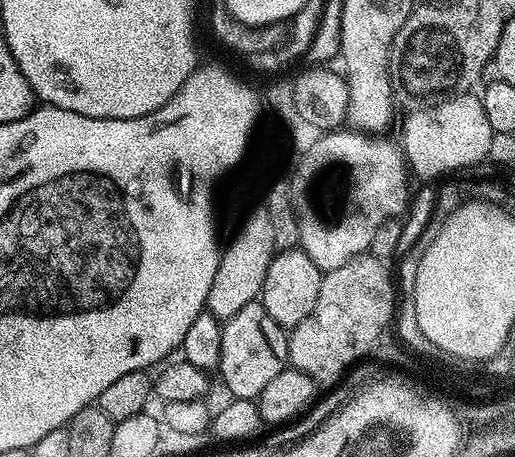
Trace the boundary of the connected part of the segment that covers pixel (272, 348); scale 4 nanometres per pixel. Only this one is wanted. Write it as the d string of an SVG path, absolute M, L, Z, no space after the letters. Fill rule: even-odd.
M256 302L249 306L241 306L237 314L233 314L223 324L223 337L221 338L221 358L219 359L218 375L223 375L223 384L231 391L232 397L241 400L255 400L261 390L271 379L277 378L283 368L288 367L287 359L288 333L273 318L269 318L269 310L265 310L262 302Z

